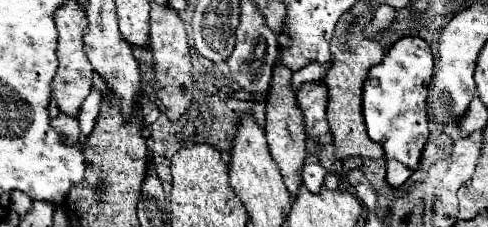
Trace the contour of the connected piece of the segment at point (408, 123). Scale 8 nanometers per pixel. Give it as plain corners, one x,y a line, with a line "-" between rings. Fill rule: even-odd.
401,38
391,46
391,50
385,54
383,62
373,66
369,72
369,80
377,78
379,86
371,86
369,80
363,86
363,116
365,116
365,124
367,124
367,133
373,142
383,146
385,160
387,160
387,182
395,188
401,186
419,168
421,152
429,138
427,86
431,82
431,76
433,76
433,54
431,54
429,44
421,38

